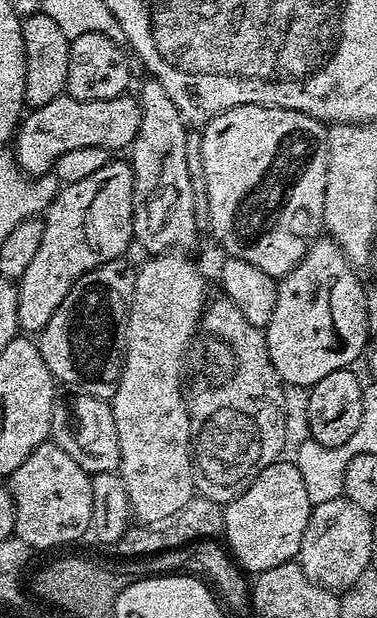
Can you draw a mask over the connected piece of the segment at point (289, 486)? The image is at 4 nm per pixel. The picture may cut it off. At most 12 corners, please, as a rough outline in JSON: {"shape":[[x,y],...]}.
{"shape":[[286,458],[225,505],[224,540],[250,574],[291,563],[311,507]]}

